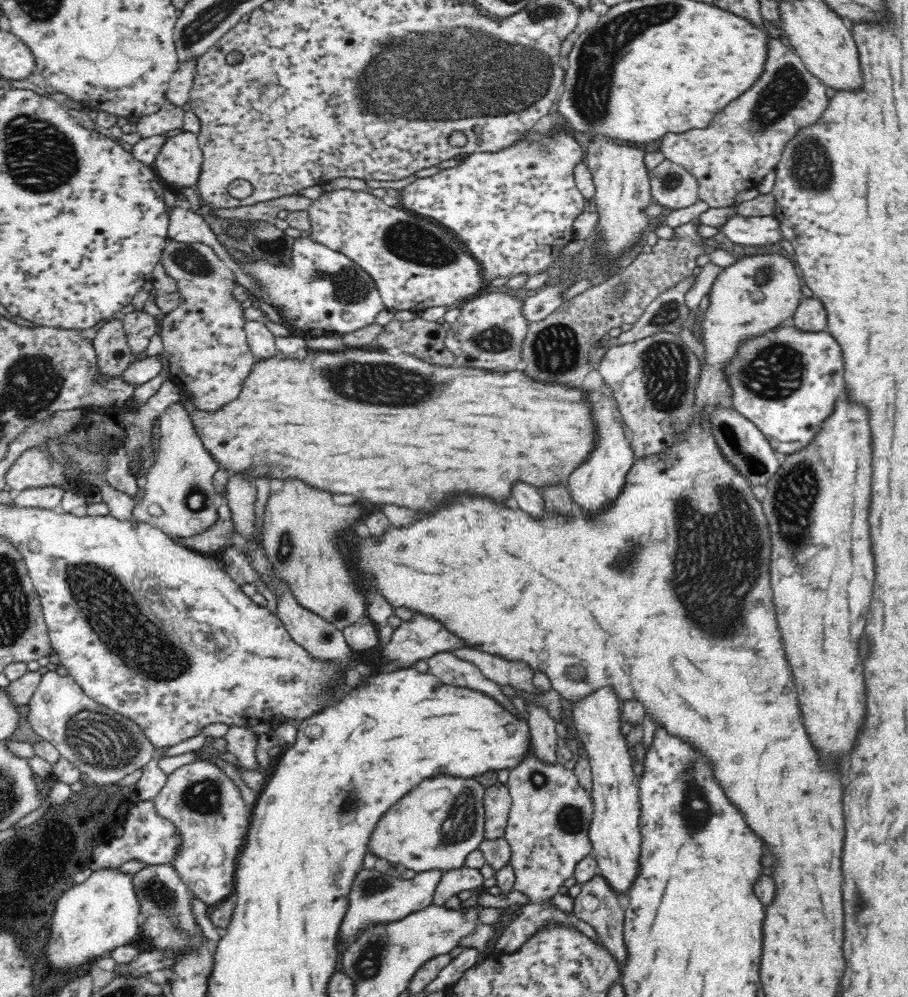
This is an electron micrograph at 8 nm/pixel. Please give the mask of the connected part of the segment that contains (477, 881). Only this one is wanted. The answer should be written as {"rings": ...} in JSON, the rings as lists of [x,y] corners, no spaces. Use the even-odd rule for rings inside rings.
{"rings":[[[466,866],[443,872],[436,887],[432,905],[443,906],[446,900],[456,897],[461,891],[471,891],[483,885],[483,876],[479,869]]]}

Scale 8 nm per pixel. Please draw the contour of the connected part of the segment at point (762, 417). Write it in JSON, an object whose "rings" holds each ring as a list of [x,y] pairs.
{"rings":[[[786,323],[744,343],[736,358],[726,367],[728,381],[732,383],[735,410],[764,433],[772,450],[786,455],[796,454],[796,451],[804,450],[804,447],[815,441],[823,429],[824,421],[834,414],[836,403],[843,397],[844,372],[841,347],[828,330],[808,332],[798,329],[792,323]]]}

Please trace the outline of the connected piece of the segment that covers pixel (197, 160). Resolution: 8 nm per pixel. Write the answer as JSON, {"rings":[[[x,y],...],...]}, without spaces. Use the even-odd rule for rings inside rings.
{"rings":[[[184,131],[166,139],[152,168],[167,187],[176,191],[197,186],[202,163],[197,135]]]}

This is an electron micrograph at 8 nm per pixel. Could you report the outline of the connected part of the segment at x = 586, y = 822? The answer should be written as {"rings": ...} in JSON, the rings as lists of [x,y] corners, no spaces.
{"rings":[[[533,750],[516,768],[509,770],[506,786],[512,797],[505,840],[511,858],[509,866],[514,870],[514,889],[524,893],[530,903],[505,928],[494,946],[503,954],[515,953],[536,932],[550,924],[567,922],[593,941],[599,940],[593,926],[581,921],[573,912],[565,913],[552,907],[550,899],[558,894],[568,878],[574,876],[578,862],[589,856],[591,841],[589,827],[593,815],[593,800],[588,791],[579,785],[573,770],[562,765],[548,765]]]}

